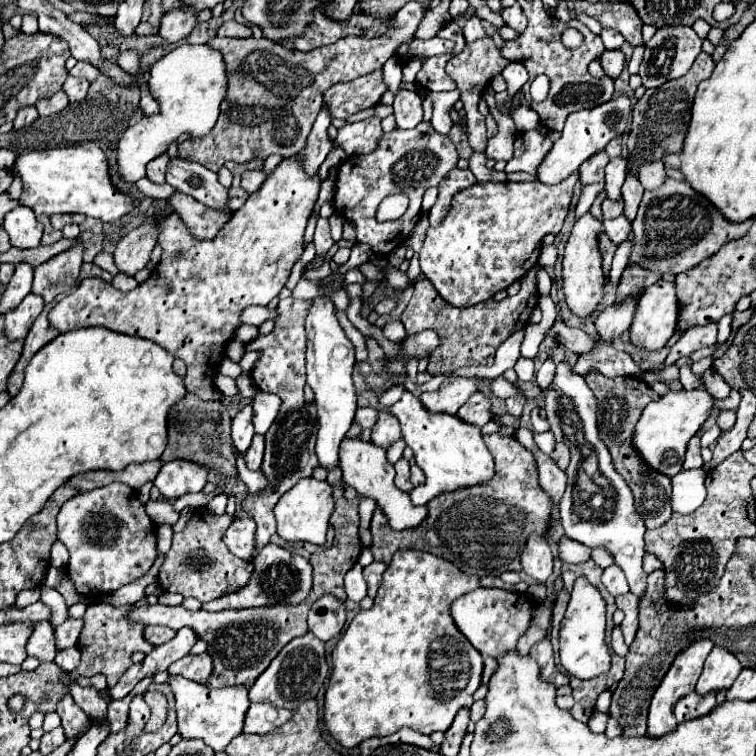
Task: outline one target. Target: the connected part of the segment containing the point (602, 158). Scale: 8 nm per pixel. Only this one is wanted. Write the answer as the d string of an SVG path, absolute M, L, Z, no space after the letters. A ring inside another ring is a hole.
M605 151L597 153L597 157L591 157L591 161L585 161L585 165L581 165L579 169L579 181L581 187L593 185L593 183L603 183L605 181L605 165L607 165L607 155Z

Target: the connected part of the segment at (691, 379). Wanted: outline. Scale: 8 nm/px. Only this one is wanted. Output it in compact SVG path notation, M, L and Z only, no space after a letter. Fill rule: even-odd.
M683 366L679 369L679 371L679 380L685 389L698 389L701 385L703 385L702 377L694 377L689 366Z

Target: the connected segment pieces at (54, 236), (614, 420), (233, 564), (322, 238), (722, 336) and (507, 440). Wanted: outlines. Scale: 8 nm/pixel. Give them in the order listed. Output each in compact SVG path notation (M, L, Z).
M39 215L37 219L39 219L39 221L45 225L45 233L43 233L43 239L41 239L41 243L43 243L43 245L57 243L57 241L63 237L63 233L61 233L61 231L55 231L55 229L53 229L53 225L51 225L49 217L45 217L45 215Z
M589 371L587 373L587 385L593 389L595 397L597 397L597 425L599 425L599 437L601 441L607 445L611 457L613 457L613 465L615 469L623 475L625 483L631 487L633 497L637 501L637 511L641 513L641 517L645 519L647 529L655 529L659 525L663 525L669 517L671 517L671 505L669 505L669 495L671 495L671 479L655 469L651 469L643 457L637 453L637 449L633 447L633 433L635 433L635 425L643 413L643 409L659 399L659 395L643 381L635 377L635 385L627 385L629 379L625 377L605 377L597 371Z
M199 507L193 511L187 527L181 533L173 535L173 545L165 555L165 563L159 569L159 585L163 591L179 593L183 597L195 597L201 603L207 603L231 589L241 589L253 571L249 561L235 557L223 543L225 529L233 519L225 515L213 515L209 509Z
M317 219L317 229L315 229L315 239L313 239L317 253L327 253L333 245L331 233L329 233L329 221L327 219Z
M729 313L729 315L723 315L723 319L719 321L719 343L723 343L723 341L727 341L727 337L731 335L731 319L733 319L733 313Z
M493 433L493 435L483 435L483 441L495 459L495 477L485 481L483 485L463 487L463 489L457 489L451 493L437 495L433 501L427 503L429 513L419 527L395 531L389 527L389 519L385 517L385 513L379 507L375 509L373 521L371 521L371 535L373 535L371 553L375 557L375 561L383 561L385 565L389 565L395 551L421 549L421 551L429 551L437 557L451 561L453 565L457 565L461 571L465 571L469 575L485 577L485 575L501 575L507 569L521 571L521 553L525 549L527 537L531 533L545 535L545 531L549 529L549 521L551 521L553 501L537 483L537 463L533 459L533 453L529 449L525 449L515 437L501 437L501 435Z

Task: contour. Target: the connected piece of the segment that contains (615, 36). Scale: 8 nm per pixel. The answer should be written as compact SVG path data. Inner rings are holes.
M603 29L601 39L603 39L605 49L621 49L621 45L625 43L623 35L619 31L613 31L613 29Z

